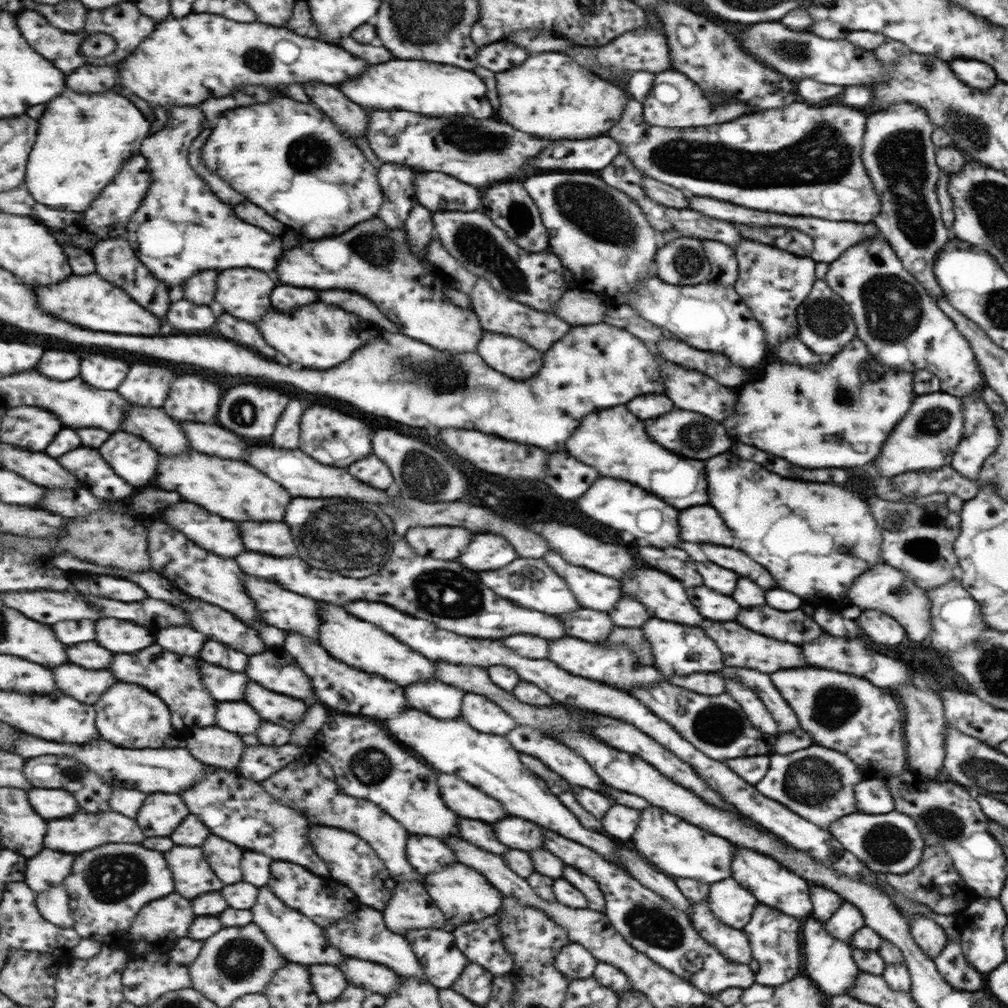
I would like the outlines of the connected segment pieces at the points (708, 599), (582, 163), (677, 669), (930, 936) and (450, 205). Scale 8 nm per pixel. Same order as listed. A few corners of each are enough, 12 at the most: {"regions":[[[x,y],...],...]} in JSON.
{"regions":[[[706,586],[688,588],[700,614],[736,620],[742,606]],[[609,134],[550,142],[538,170],[596,170],[620,154]],[[652,617],[640,626],[664,680],[726,665],[700,628]],[[932,918],[910,921],[916,944],[933,959],[947,948],[946,932]],[[443,172],[415,181],[418,204],[436,211],[476,211],[478,188]]]}

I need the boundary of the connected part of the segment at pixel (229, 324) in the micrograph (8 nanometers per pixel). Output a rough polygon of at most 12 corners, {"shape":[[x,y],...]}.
{"shape":[[226,312],[218,319],[228,339],[290,366],[252,322]]}

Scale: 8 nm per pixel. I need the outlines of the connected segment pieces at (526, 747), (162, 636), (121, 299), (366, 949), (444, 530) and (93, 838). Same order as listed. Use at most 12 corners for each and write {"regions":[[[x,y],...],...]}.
{"regions":[[[530,726],[506,738],[560,773],[574,788],[605,783],[580,756]],[[190,626],[160,630],[172,652],[200,654],[208,636]],[[95,273],[32,286],[47,312],[100,332],[162,336],[164,320]],[[363,906],[332,924],[346,955],[428,982],[410,941]],[[416,526],[405,540],[418,556],[454,560],[466,528]],[[120,812],[52,822],[48,848],[88,852],[112,842],[146,842]]]}

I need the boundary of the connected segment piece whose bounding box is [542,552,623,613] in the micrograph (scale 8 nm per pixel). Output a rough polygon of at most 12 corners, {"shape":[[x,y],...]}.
{"shape":[[554,552],[542,558],[570,584],[581,607],[606,613],[623,597],[611,575]]}

